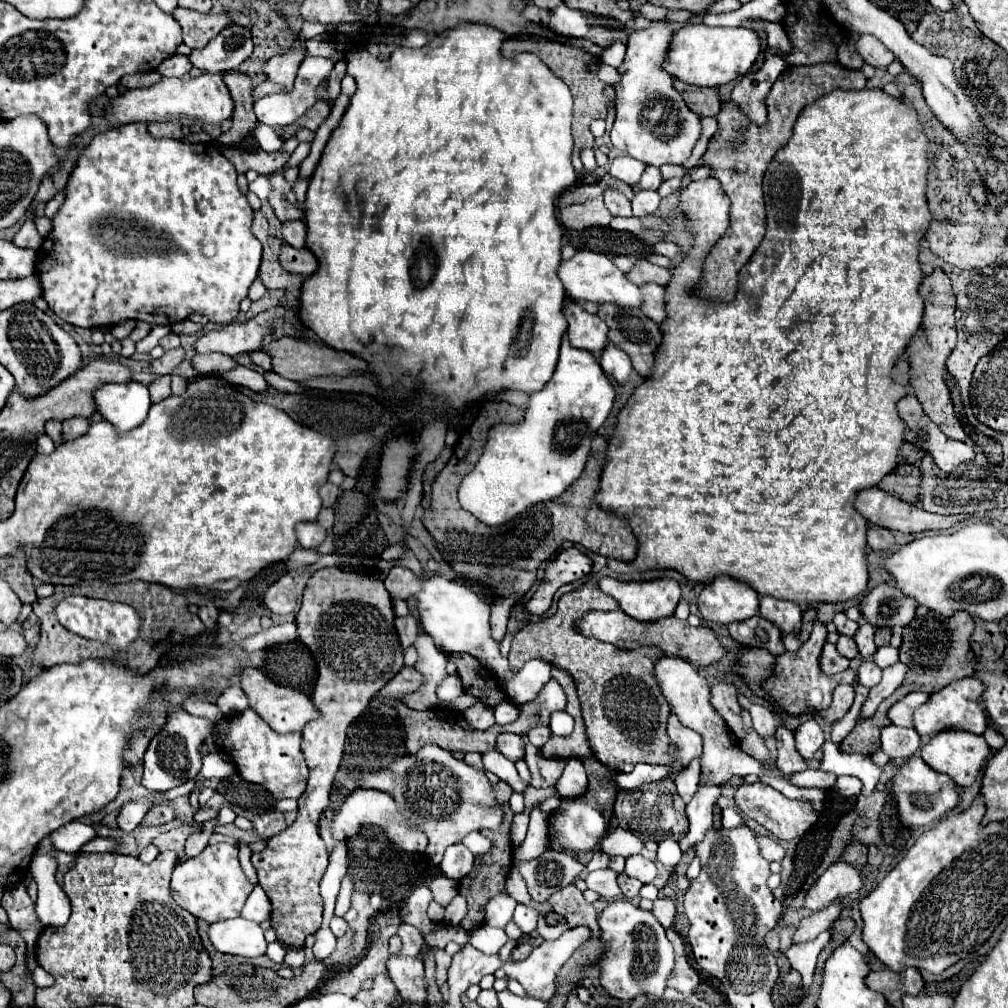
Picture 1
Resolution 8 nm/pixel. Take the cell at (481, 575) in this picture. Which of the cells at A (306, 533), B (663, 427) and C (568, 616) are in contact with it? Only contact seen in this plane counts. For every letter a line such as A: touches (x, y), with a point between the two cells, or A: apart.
A: apart
B: touches (609, 510)
C: apart

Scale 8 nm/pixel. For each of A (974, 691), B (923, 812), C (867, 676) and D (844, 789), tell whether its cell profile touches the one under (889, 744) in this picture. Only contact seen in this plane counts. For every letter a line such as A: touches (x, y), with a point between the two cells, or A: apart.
A: touches (918, 732)
B: touches (910, 757)
C: apart
D: apart

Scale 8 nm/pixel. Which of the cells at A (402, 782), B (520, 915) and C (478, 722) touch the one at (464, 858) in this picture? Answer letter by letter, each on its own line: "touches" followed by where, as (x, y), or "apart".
A: touches (446, 849)
B: apart
C: apart

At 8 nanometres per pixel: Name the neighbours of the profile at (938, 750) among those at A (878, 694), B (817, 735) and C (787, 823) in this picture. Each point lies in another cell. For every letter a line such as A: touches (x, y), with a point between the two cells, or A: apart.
A: apart
B: apart
C: apart

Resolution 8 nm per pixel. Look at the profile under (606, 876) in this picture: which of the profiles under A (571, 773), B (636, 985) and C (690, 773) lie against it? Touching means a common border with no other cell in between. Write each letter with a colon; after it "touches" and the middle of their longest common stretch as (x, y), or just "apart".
A: apart
B: touches (615, 899)
C: apart

